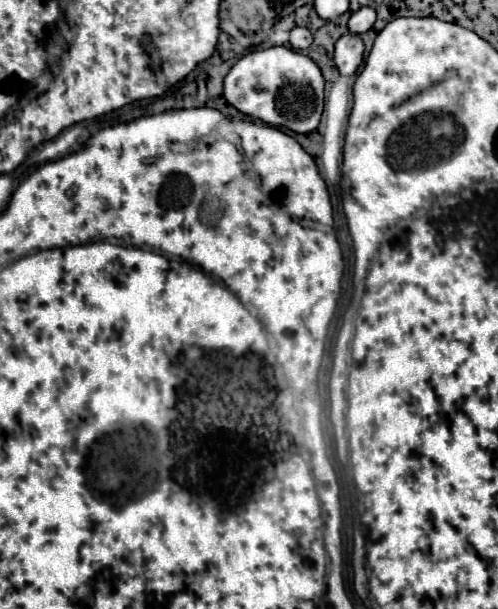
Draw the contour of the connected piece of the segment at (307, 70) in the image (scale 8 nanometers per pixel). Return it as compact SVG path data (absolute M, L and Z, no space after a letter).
M269 47L261 51L251 51L245 57L241 57L225 77L225 99L237 111L261 119L269 125L287 127L293 133L311 133L313 129L317 129L323 111L323 91L325 91L325 79L319 65L311 57L297 53L289 47Z

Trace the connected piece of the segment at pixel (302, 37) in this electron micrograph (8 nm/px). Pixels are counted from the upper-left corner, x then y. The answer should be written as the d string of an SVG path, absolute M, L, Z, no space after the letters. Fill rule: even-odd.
M295 27L291 31L291 37L289 37L291 45L295 49L307 49L311 43L313 43L313 33L307 29L307 27Z

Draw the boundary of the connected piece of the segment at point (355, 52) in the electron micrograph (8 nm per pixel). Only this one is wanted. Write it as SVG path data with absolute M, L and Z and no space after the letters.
M347 33L335 43L335 65L341 75L353 75L363 61L363 41L359 35Z

